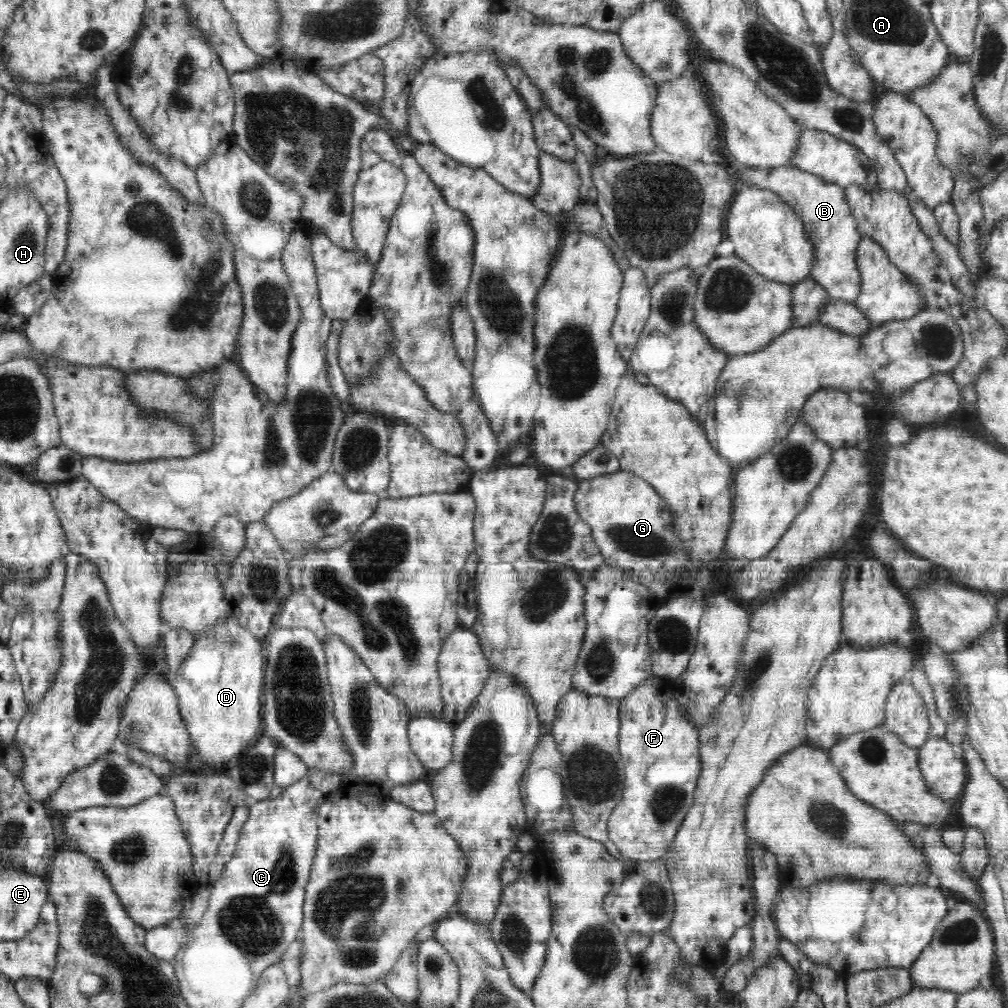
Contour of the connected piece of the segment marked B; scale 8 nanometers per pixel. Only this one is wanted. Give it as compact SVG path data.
M792 165L770 169L743 167L736 170L736 172L738 174L744 172L742 176L736 177L742 179L749 187L770 189L778 193L792 207L794 213L804 221L806 235L814 243L814 266L812 266L808 278L820 283L826 289L828 296L834 300L851 302L856 300L858 294L860 294L860 271L858 271L856 264L856 248L858 248L861 236L858 225L856 225L856 219L852 217L852 213L848 212L850 207L848 207L848 201L846 201L846 195L844 195L845 188L836 183L828 183L824 179L820 179L820 177Z

